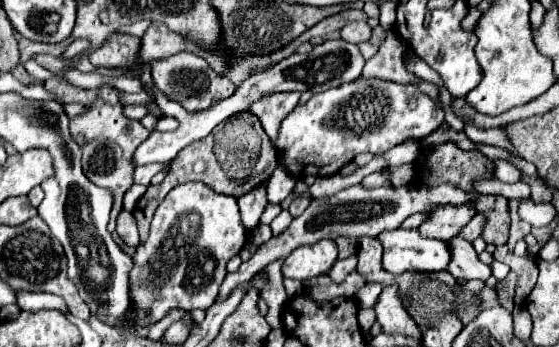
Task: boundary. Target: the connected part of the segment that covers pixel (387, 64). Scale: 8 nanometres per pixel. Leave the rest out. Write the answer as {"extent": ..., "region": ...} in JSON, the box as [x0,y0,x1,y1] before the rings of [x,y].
{"extent":[361,32,419,84],"region":[[[389,32],[385,42],[379,46],[379,52],[365,62],[361,76],[381,78],[401,84],[417,84],[419,78],[407,72],[403,66],[403,52],[405,52],[405,42],[395,32]]]}

